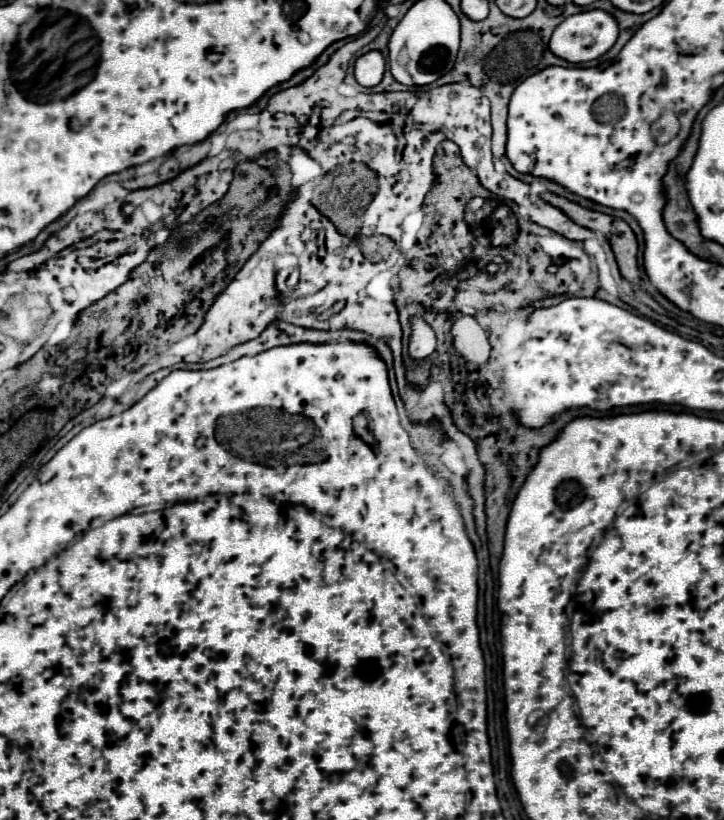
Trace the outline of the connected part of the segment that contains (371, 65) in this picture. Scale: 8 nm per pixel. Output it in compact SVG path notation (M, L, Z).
M372 50L372 52L362 54L356 60L356 64L354 64L354 76L356 76L358 84L370 88L370 86L380 84L382 76L384 76L384 68L386 68L384 56L380 52Z

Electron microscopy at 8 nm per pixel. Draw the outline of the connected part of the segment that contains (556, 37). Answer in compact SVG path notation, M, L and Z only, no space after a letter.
M584 10L574 16L568 16L554 30L550 38L550 50L572 64L580 64L580 62L596 60L598 56L606 54L614 46L616 40L618 40L618 22L614 20L614 16L610 16L604 10Z

